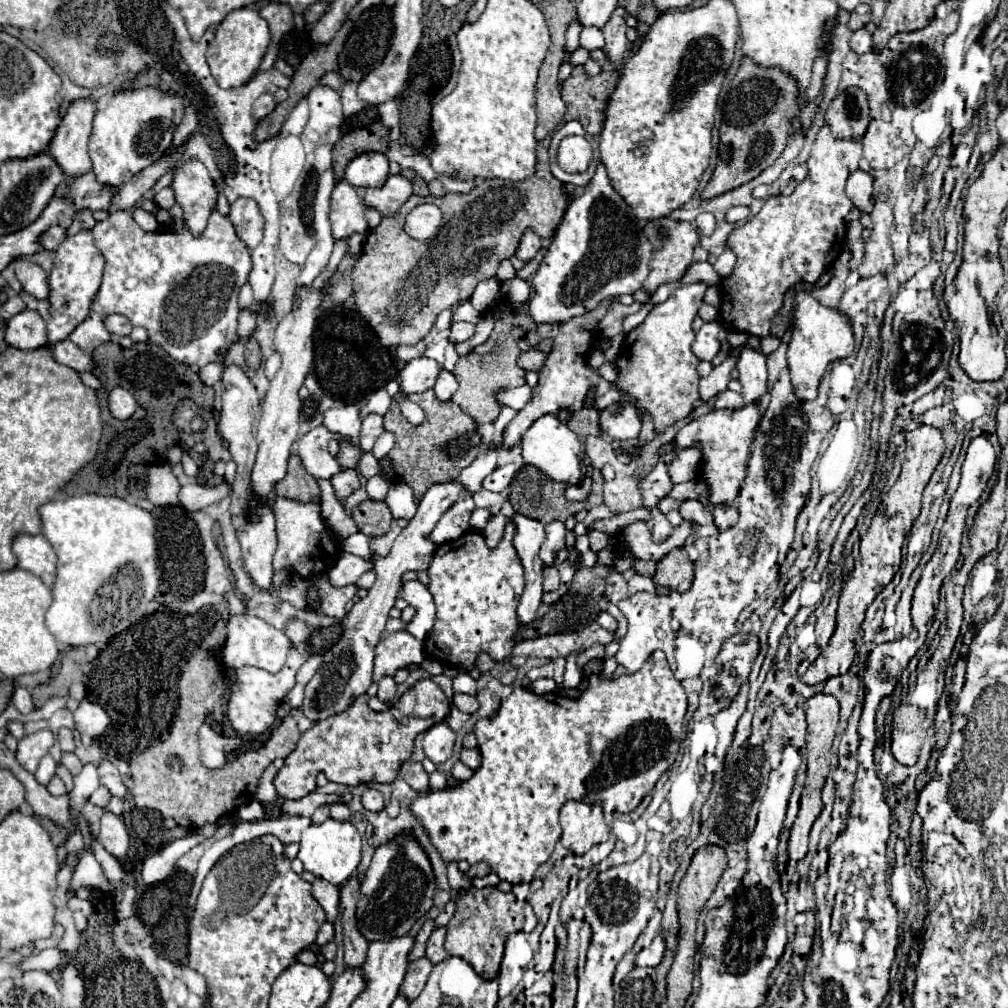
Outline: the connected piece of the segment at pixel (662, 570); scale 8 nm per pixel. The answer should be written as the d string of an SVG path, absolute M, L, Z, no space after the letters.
M674 548L656 564L656 572L652 576L658 594L670 592L686 592L694 582L694 564L688 558L684 548Z

